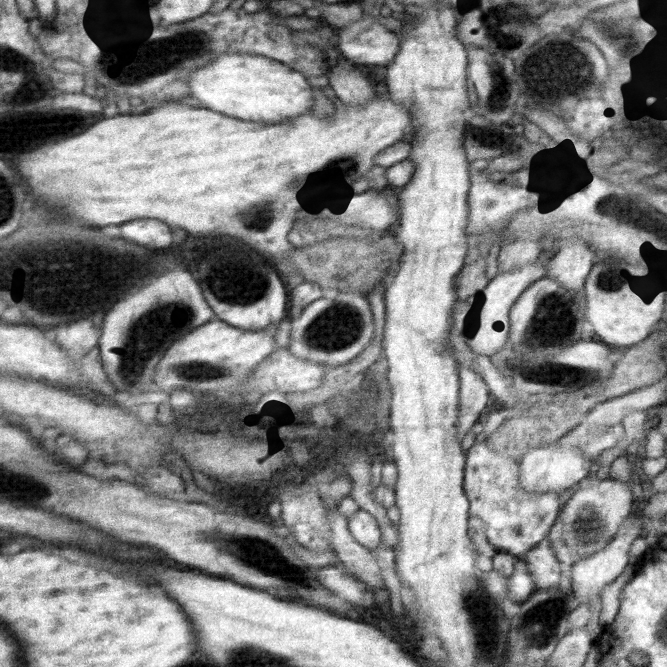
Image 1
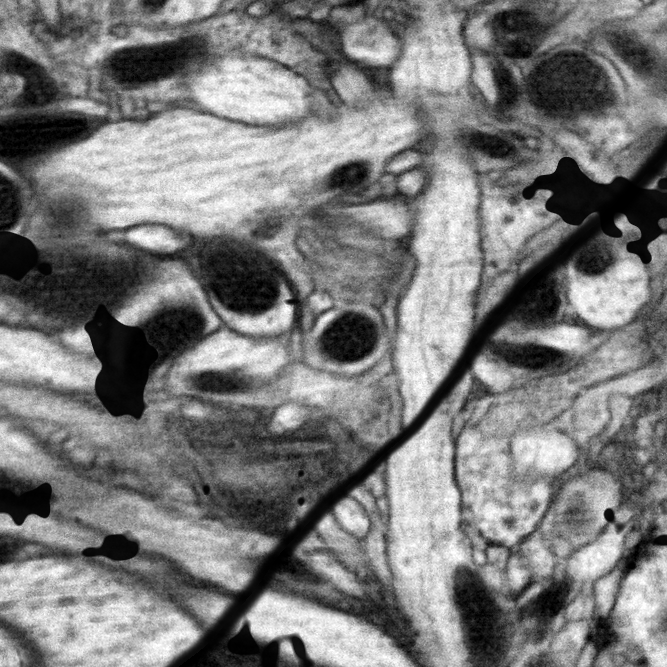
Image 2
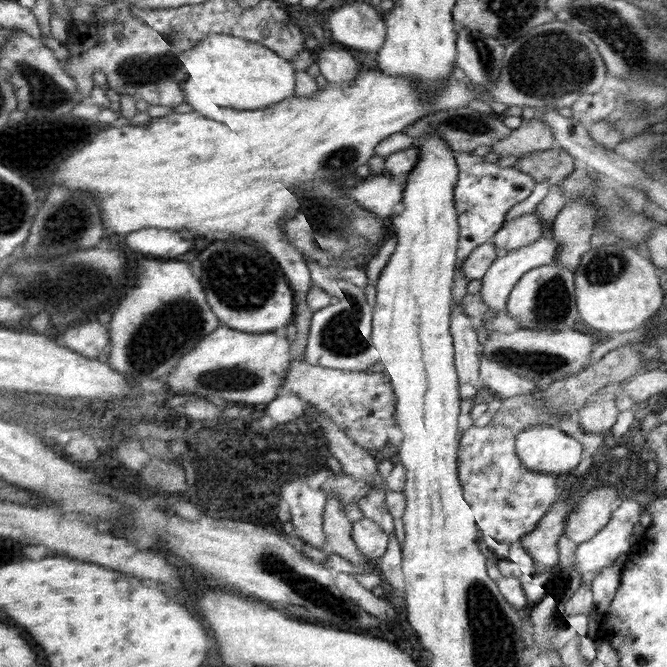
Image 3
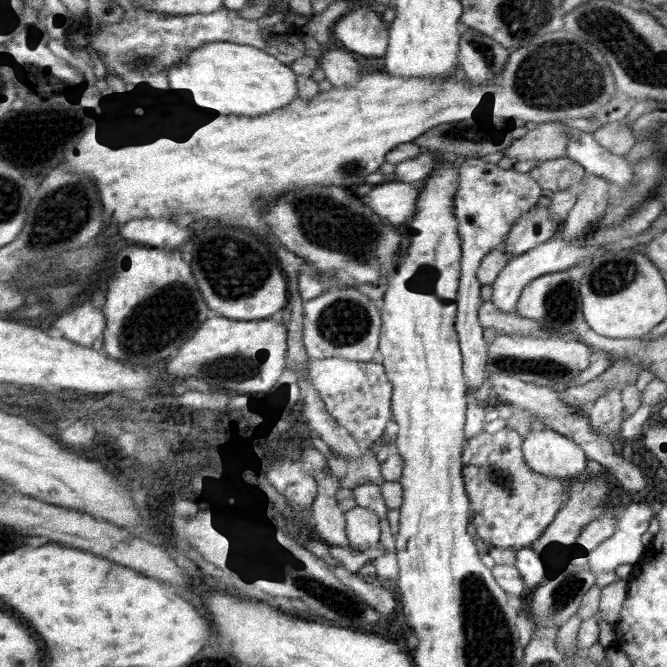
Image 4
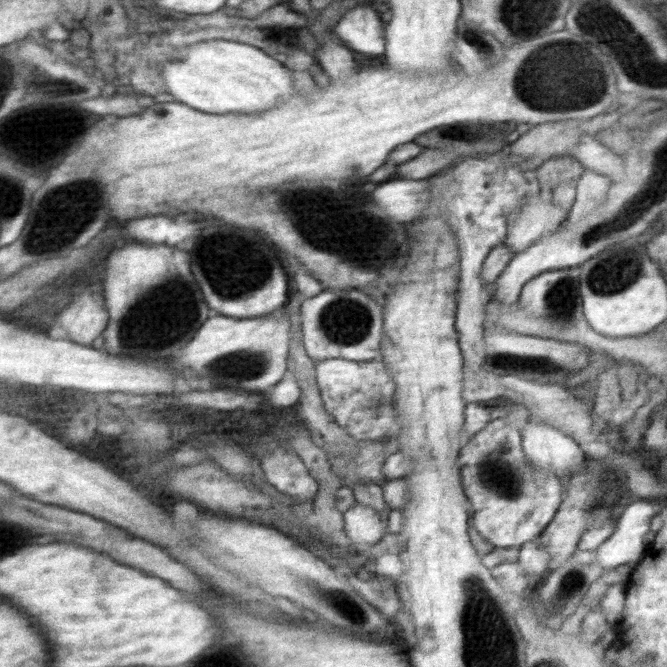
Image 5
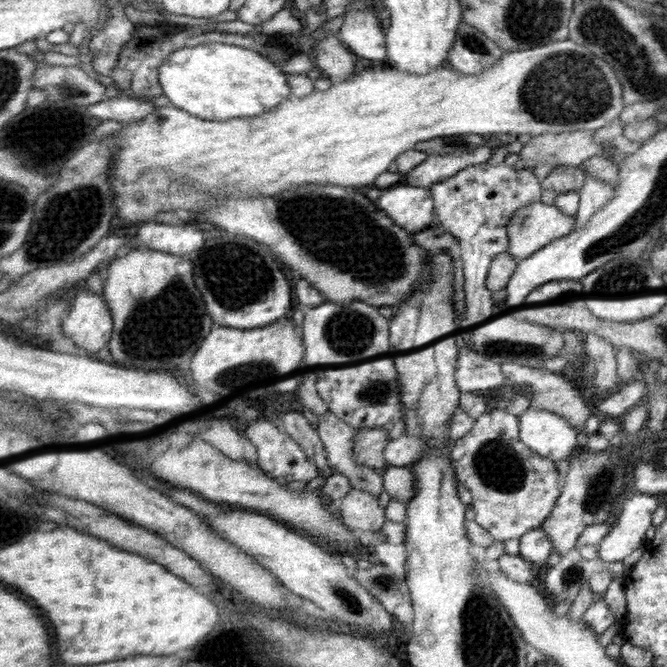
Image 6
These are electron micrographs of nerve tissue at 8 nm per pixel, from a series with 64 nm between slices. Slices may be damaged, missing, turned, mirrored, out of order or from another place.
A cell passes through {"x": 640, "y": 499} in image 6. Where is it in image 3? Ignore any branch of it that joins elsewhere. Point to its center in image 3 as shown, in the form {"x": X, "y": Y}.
{"x": 594, "y": 557}

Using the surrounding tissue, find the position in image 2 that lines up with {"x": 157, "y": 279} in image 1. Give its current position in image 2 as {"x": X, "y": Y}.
{"x": 163, "y": 285}

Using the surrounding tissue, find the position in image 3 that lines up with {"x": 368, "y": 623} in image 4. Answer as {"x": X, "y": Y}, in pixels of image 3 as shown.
{"x": 375, "y": 632}

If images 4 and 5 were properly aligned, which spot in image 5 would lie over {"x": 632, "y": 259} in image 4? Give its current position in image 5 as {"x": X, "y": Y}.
{"x": 632, "y": 259}

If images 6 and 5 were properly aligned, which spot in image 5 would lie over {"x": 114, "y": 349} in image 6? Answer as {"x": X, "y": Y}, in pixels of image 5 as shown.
{"x": 111, "y": 337}

